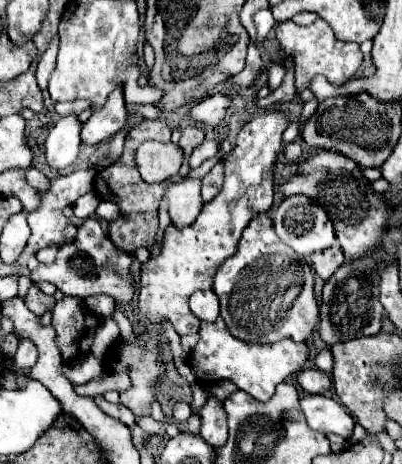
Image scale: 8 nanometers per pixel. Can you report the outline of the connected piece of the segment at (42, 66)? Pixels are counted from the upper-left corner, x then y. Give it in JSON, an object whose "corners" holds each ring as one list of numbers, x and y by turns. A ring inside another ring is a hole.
{"corners":[[55,37,55,39,51,41,49,49,45,51,45,55,43,55,43,57,39,57,39,63,37,63,35,79,37,79,37,85,39,85,39,89,41,89,41,91,45,91,45,89,47,89,47,81,49,81,49,77,51,77,53,69,55,69,55,57,57,57,57,45,59,45,57,41,59,41,59,39]]}

